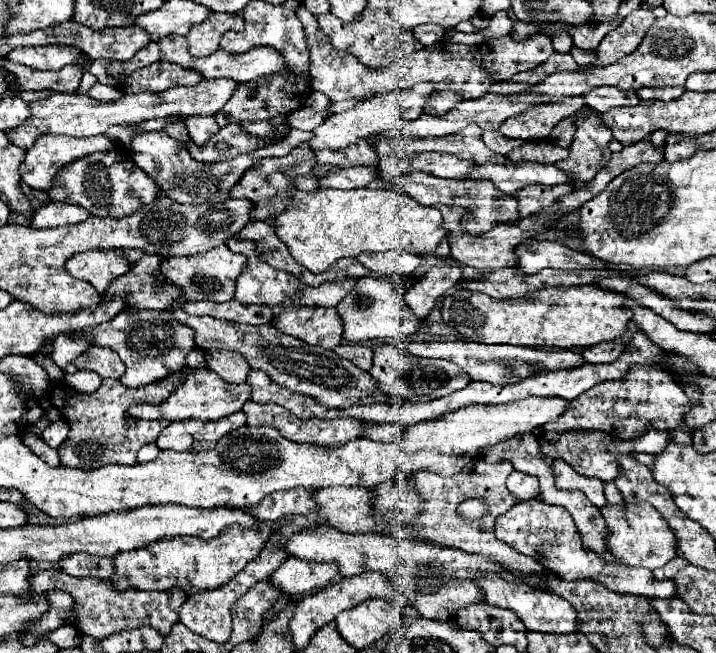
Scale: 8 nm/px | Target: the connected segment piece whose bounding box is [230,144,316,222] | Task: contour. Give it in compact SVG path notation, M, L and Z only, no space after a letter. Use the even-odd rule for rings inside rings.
M306 144L294 148L290 154L282 156L282 158L262 158L262 160L258 160L258 164L254 164L252 168L248 168L242 174L242 178L230 190L230 196L232 198L246 198L252 202L252 210L250 210L252 220L272 222L280 212L286 210L288 200L294 196L294 192L296 192L294 180L298 176L310 174L314 166L316 166L314 152Z

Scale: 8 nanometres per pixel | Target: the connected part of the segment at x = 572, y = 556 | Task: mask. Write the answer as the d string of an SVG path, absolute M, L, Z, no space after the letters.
M530 500L530 502L516 502L512 510L496 518L494 524L496 538L510 544L514 550L538 560L552 572L556 572L562 580L596 580L610 588L612 592L620 594L638 594L638 596L650 596L650 598L678 598L674 580L654 580L652 572L646 568L630 568L630 566L616 566L602 562L594 552L582 546L580 536L576 532L572 516L562 506L550 506L542 500Z

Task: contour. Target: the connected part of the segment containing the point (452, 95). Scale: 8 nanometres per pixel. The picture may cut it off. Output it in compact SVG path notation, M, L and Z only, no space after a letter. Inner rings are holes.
M304 6L298 8L298 18L304 26L306 44L310 50L310 74L314 78L314 90L324 92L332 102L348 100L348 98L370 98L374 94L384 94L396 88L408 88L418 82L433 82L440 87L436 88L436 92L426 102L424 113L441 116L462 100L480 98L482 94L486 94L488 86L498 82L494 80L494 76L486 72L486 68L482 68L482 54L476 46L452 44L448 40L438 40L436 44L418 50L408 58L394 60L384 70L366 70L364 64L354 60L350 54L336 50L330 44L330 38L318 26L316 16L310 14ZM448 82L454 82L454 84Z

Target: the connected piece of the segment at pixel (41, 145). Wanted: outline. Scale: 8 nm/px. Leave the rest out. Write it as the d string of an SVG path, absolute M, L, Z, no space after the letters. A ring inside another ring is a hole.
M42 134L38 136L38 140L34 142L32 148L28 148L24 162L20 164L20 178L34 190L46 190L50 188L54 176L58 174L60 168L64 168L66 164L92 154L92 152L106 152L106 150L114 150L116 146L102 134L102 136L94 136L94 138L72 138L72 136L50 136L50 134Z

